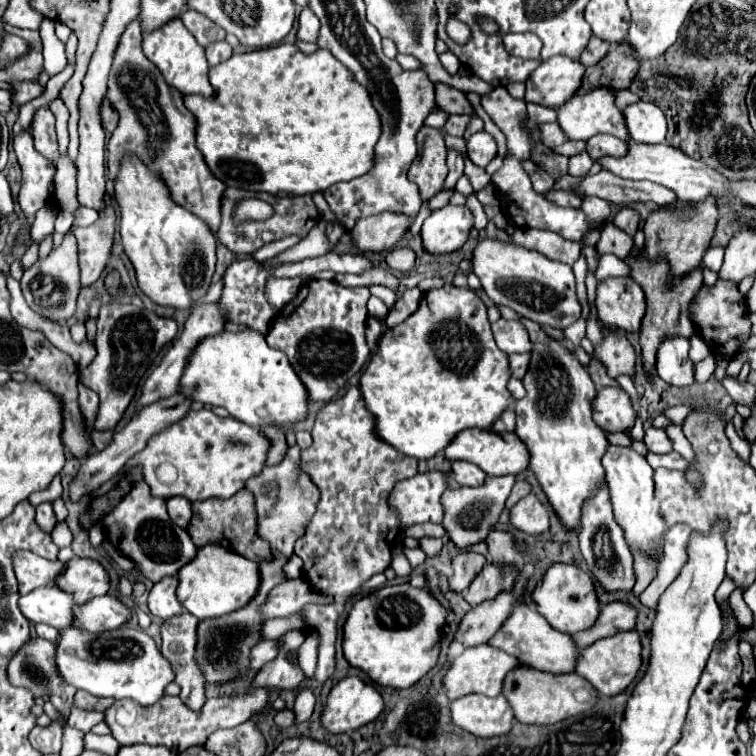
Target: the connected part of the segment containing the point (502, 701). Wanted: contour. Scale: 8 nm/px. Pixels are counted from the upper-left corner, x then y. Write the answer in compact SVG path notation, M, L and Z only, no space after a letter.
M472 694L452 702L452 720L478 738L492 738L510 732L514 712L504 696L488 698L484 694Z

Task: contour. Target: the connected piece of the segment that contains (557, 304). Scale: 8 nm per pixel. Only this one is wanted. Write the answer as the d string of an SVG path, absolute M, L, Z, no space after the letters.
M484 238L472 250L472 272L478 276L484 292L494 304L508 306L540 326L566 328L566 322L576 322L580 318L582 308L576 300L572 268L558 260L550 260L536 250L522 248L514 242Z

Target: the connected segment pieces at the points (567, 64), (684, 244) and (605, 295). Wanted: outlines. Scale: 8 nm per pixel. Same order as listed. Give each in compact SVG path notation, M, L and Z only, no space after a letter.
M552 56L544 60L526 80L526 102L548 108L562 106L580 88L586 66L568 56Z
M710 196L702 202L676 200L672 204L660 206L658 210L654 210L648 216L648 220L642 228L644 236L646 236L644 250L648 252L650 258L656 258L656 254L668 254L668 258L672 258L672 266L676 266L676 270L692 270L692 266L696 266L696 262L702 262L702 256L710 246L710 240L712 240L714 228L716 228L716 220L718 220L718 204L716 204L714 196Z
M606 278L596 290L598 318L622 332L638 332L646 312L642 288L630 278Z

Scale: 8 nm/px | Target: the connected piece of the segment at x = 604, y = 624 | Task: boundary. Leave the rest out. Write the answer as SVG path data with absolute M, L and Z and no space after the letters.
M614 600L602 608L602 614L600 614L596 626L592 626L580 634L574 634L572 638L576 640L576 644L580 648L588 648L590 644L594 644L600 638L614 636L616 632L622 632L622 630L634 630L636 616L638 616L638 612L630 604Z

